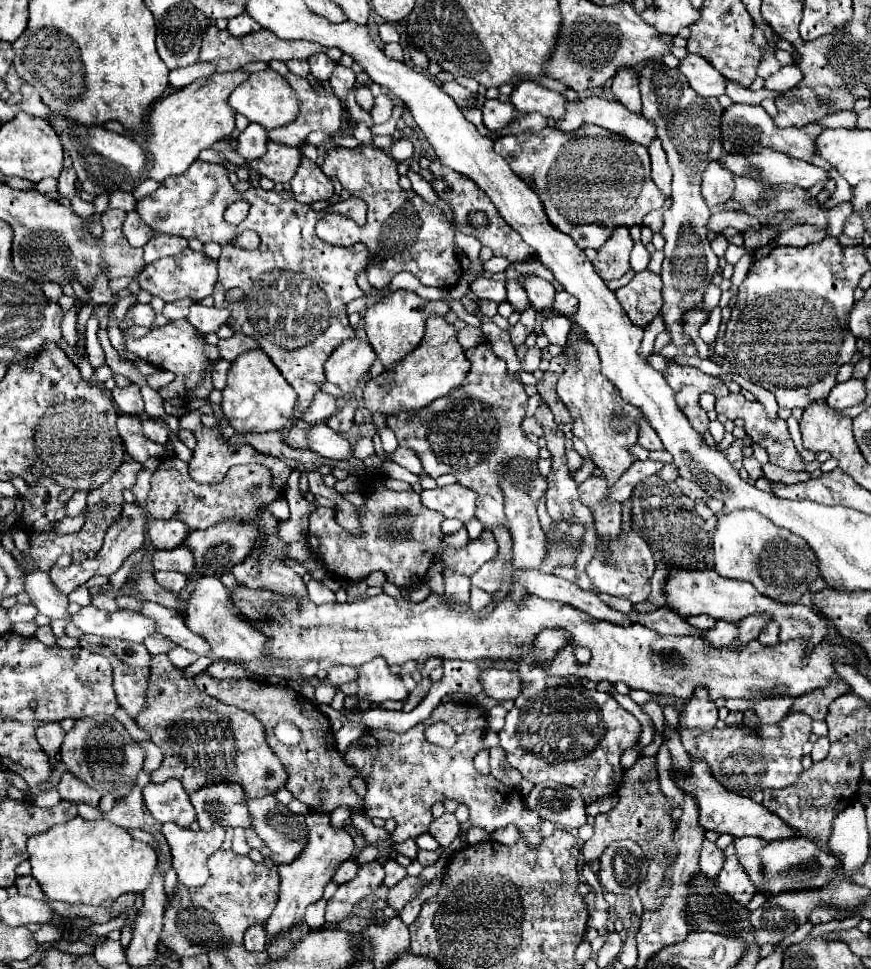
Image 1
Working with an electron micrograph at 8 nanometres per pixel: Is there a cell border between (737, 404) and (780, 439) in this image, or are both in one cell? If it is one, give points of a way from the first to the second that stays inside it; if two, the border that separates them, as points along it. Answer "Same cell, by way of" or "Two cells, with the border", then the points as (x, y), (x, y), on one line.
Same cell, by way of (760, 423)

